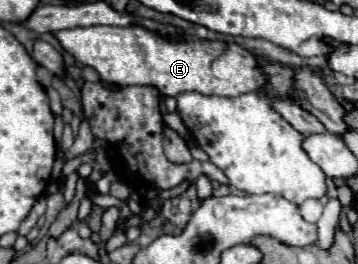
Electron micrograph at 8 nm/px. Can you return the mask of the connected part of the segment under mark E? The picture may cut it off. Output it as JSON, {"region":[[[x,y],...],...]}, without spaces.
{"region":[[[89,26],[69,28],[53,34],[59,44],[83,66],[97,70],[103,82],[133,86],[155,86],[163,96],[181,92],[199,92],[205,96],[239,96],[261,90],[265,76],[259,68],[261,58],[249,54],[235,42],[199,42],[199,40],[167,40],[141,26]]]}

